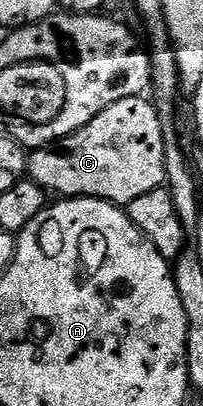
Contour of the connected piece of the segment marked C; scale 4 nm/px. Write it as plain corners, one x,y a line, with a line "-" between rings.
135,97
125,99
124,101
116,101
116,105
108,105
108,109
104,109
104,113
100,113
96,117
92,117
92,121
88,121
88,125
84,125
76,133
72,133
68,137
58,139
54,143
47,143
45,147
33,148
26,156
26,173
29,182
35,183
47,193
53,193
58,197
85,197
88,199
103,199
115,205
129,205
132,201
136,201
136,197
144,197
144,193
152,193
159,190
166,182
166,139
162,135
162,122
157,108
153,102
146,97

